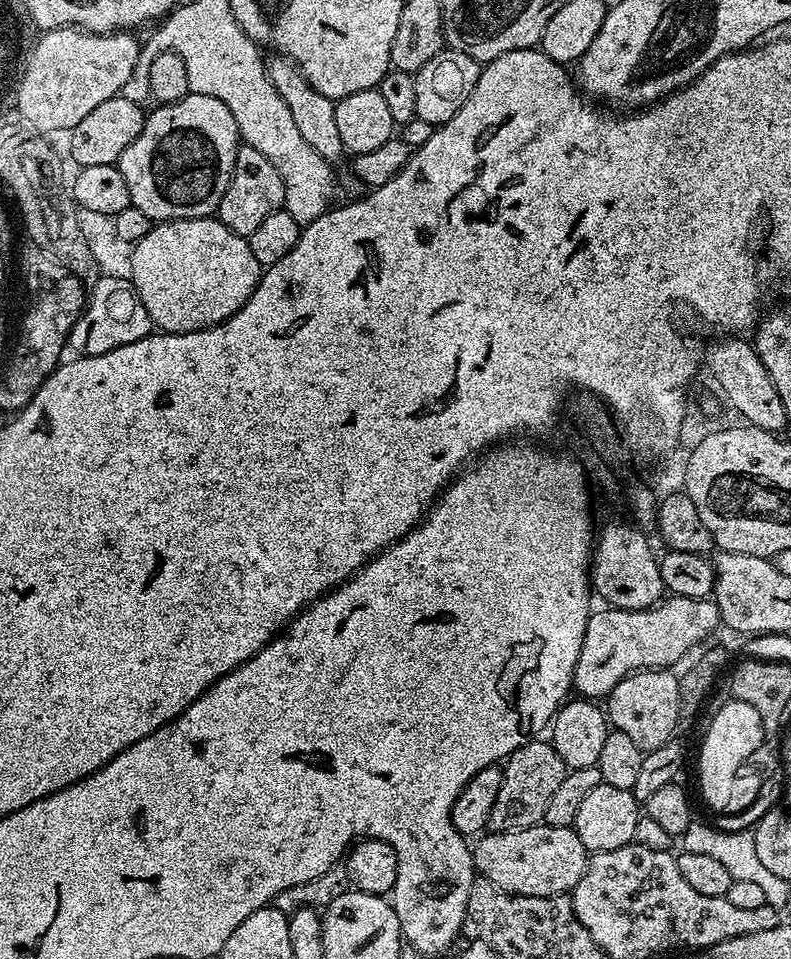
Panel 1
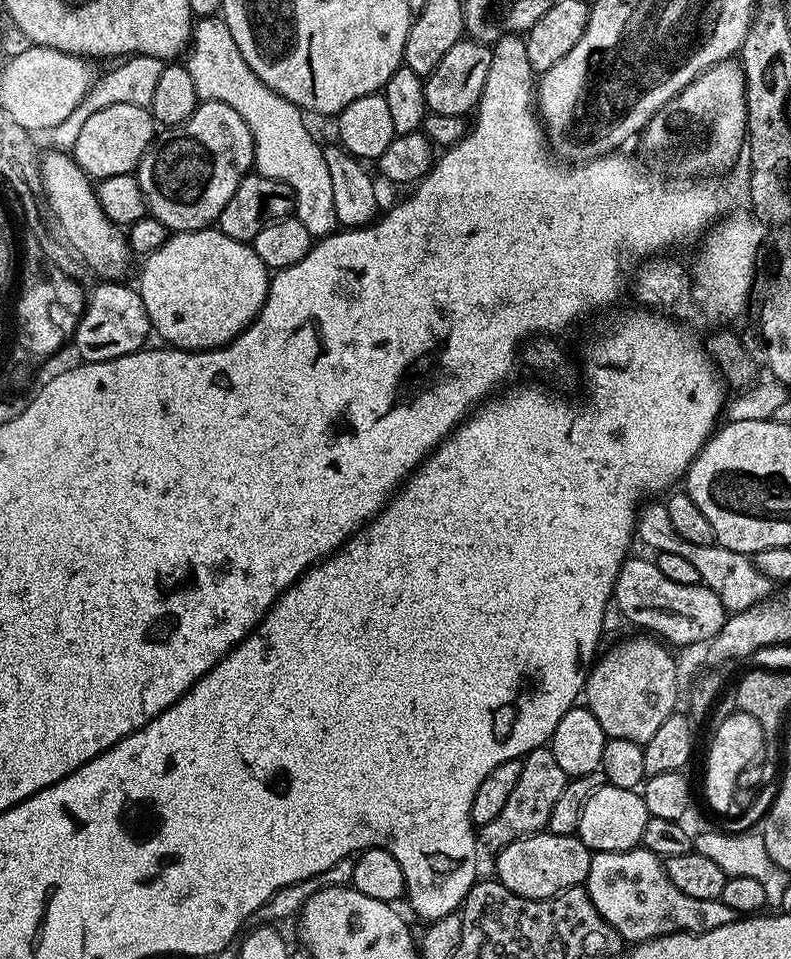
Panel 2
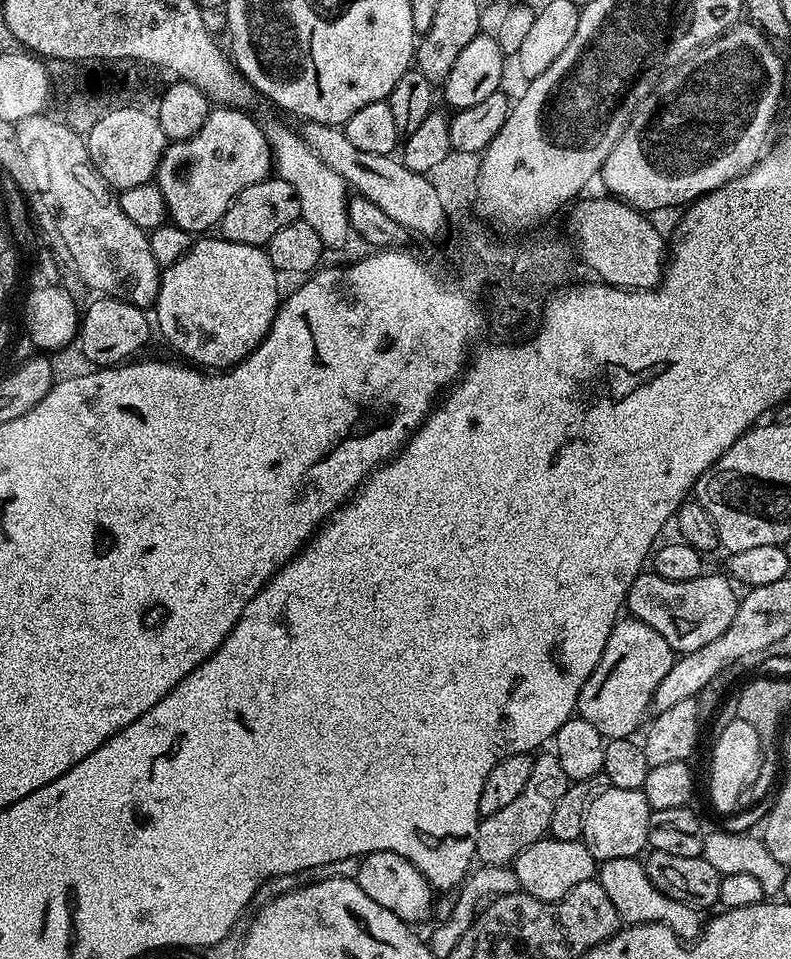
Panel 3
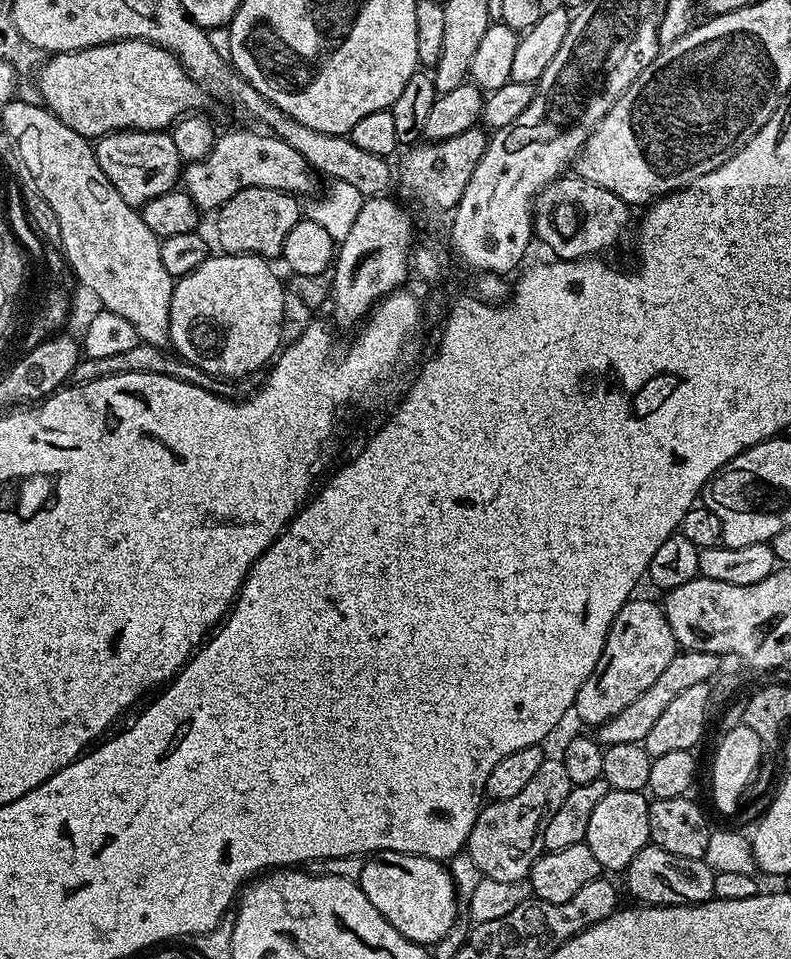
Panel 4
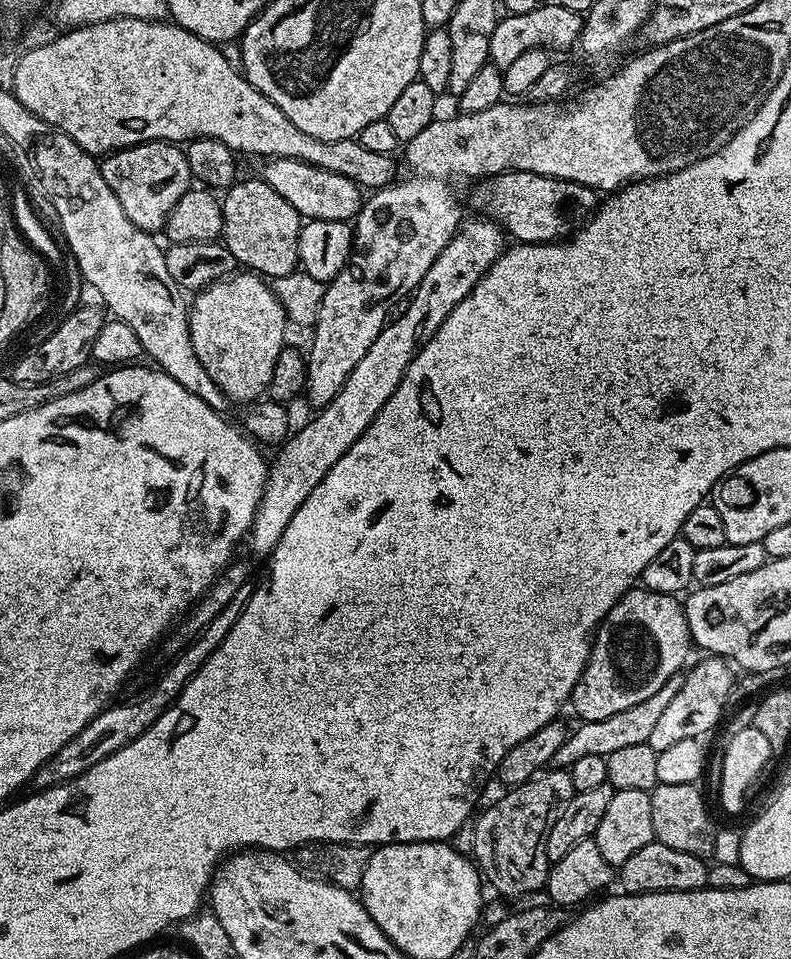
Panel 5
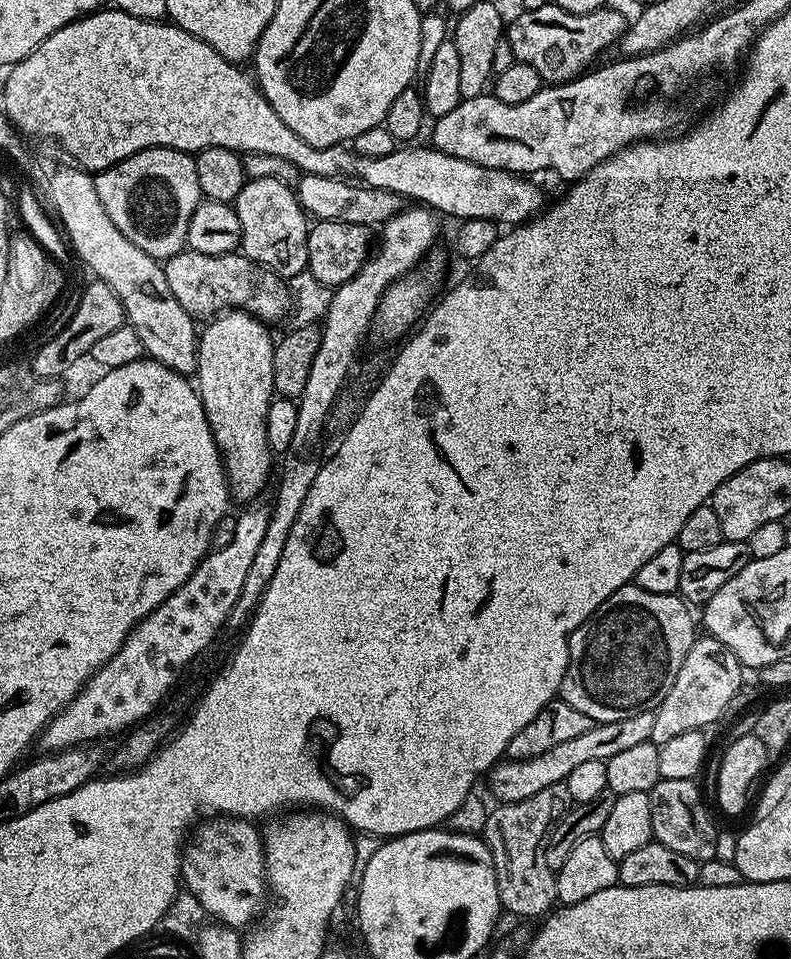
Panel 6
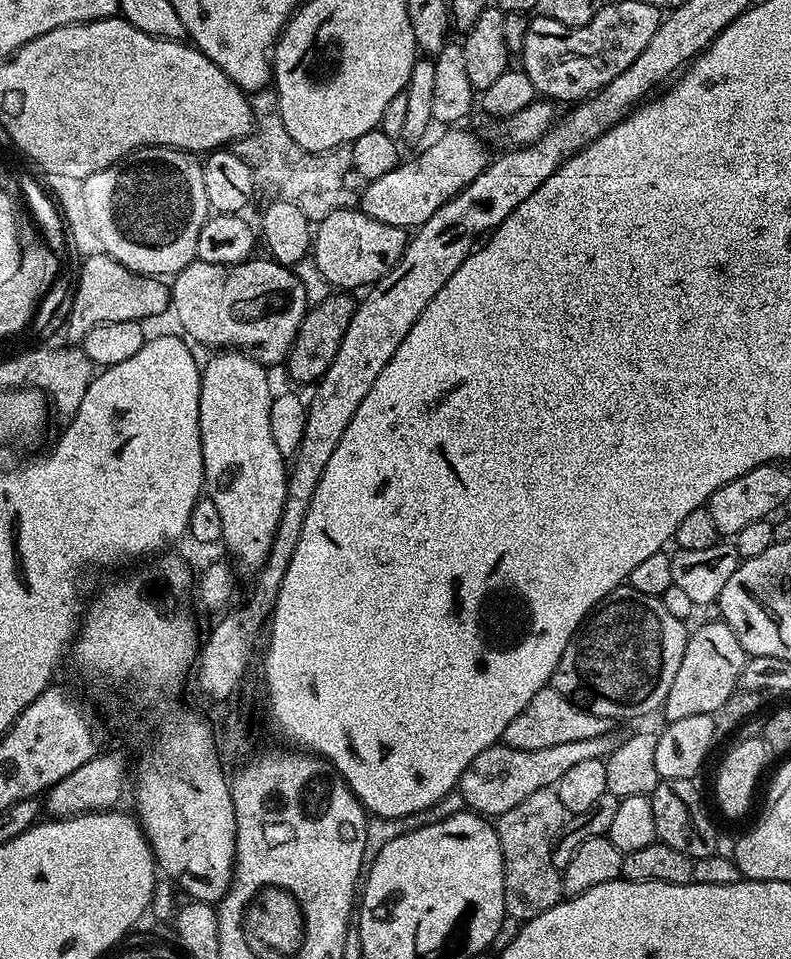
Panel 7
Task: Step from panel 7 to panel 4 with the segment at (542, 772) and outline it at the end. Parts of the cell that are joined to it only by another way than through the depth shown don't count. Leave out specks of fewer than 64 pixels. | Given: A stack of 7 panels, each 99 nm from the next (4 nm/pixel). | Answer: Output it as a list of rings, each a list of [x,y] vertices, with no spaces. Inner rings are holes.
[[[677,651],[670,666],[666,666],[666,670],[662,670],[661,676],[636,701],[630,702],[630,706],[626,706],[626,710],[614,714],[614,718],[602,722],[595,729],[595,739],[604,746],[619,746],[622,742],[643,744],[646,734],[650,734],[654,722],[658,722],[658,718],[665,712],[666,706],[670,706],[670,702],[674,702],[674,698],[678,698],[678,694],[682,694],[682,690],[690,690],[690,686],[708,684],[721,671],[720,660],[721,657],[715,652]]]

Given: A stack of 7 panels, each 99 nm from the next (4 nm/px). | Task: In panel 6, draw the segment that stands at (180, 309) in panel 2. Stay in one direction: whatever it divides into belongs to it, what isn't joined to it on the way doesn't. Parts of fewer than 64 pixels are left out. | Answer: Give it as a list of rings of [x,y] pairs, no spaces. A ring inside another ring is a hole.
[[[229,310],[219,313],[207,321],[208,324],[198,336],[196,349],[195,383],[198,385],[200,405],[208,419],[214,442],[224,462],[224,473],[228,476],[228,486],[233,497],[243,502],[252,502],[268,484],[272,472],[274,451],[267,440],[267,411],[274,399],[272,379],[274,378],[274,358],[272,357],[274,337],[268,333],[269,325],[248,312]]]

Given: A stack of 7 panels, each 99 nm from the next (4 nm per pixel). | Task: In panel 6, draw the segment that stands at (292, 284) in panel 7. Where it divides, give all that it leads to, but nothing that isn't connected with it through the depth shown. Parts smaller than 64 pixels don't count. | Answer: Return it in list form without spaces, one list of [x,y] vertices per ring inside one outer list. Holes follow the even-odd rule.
[[[185,250],[163,261],[162,267],[178,306],[193,318],[211,318],[229,310],[248,312],[265,322],[283,321],[289,315],[289,285],[275,272],[256,264],[239,251],[211,256]]]

